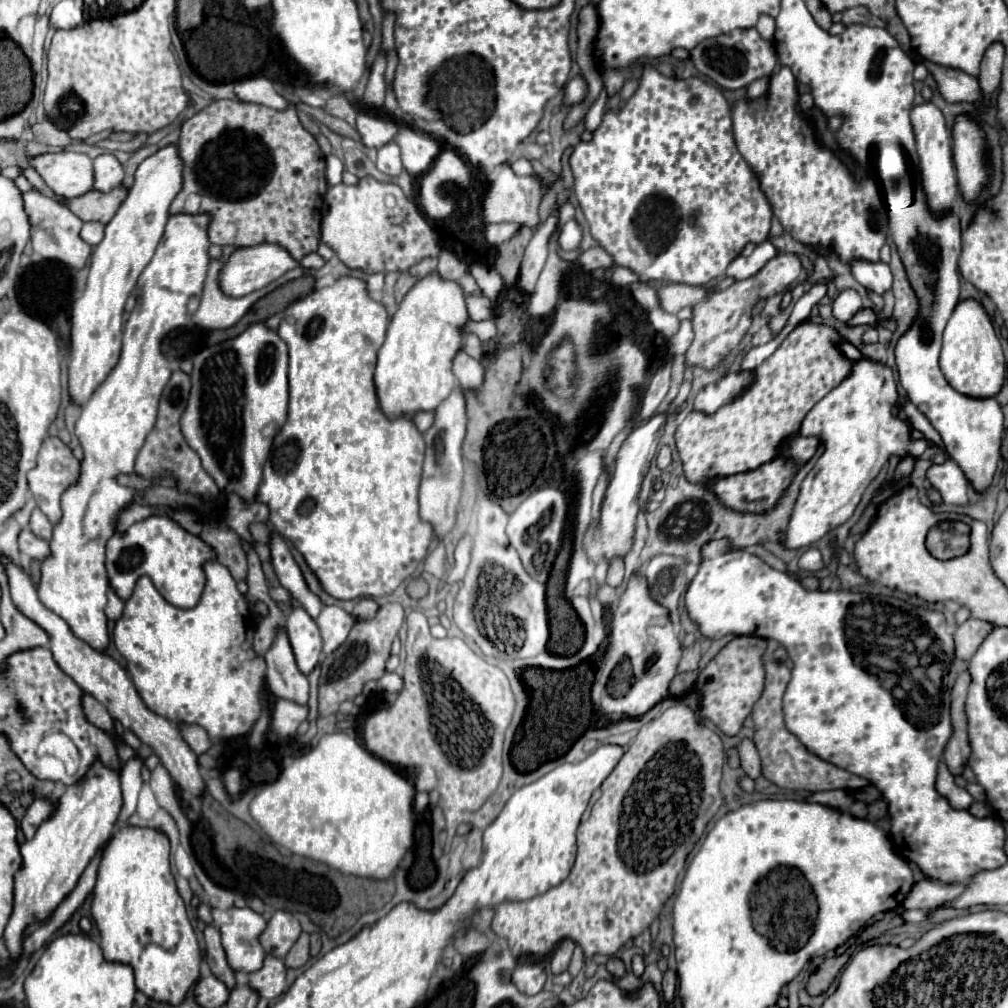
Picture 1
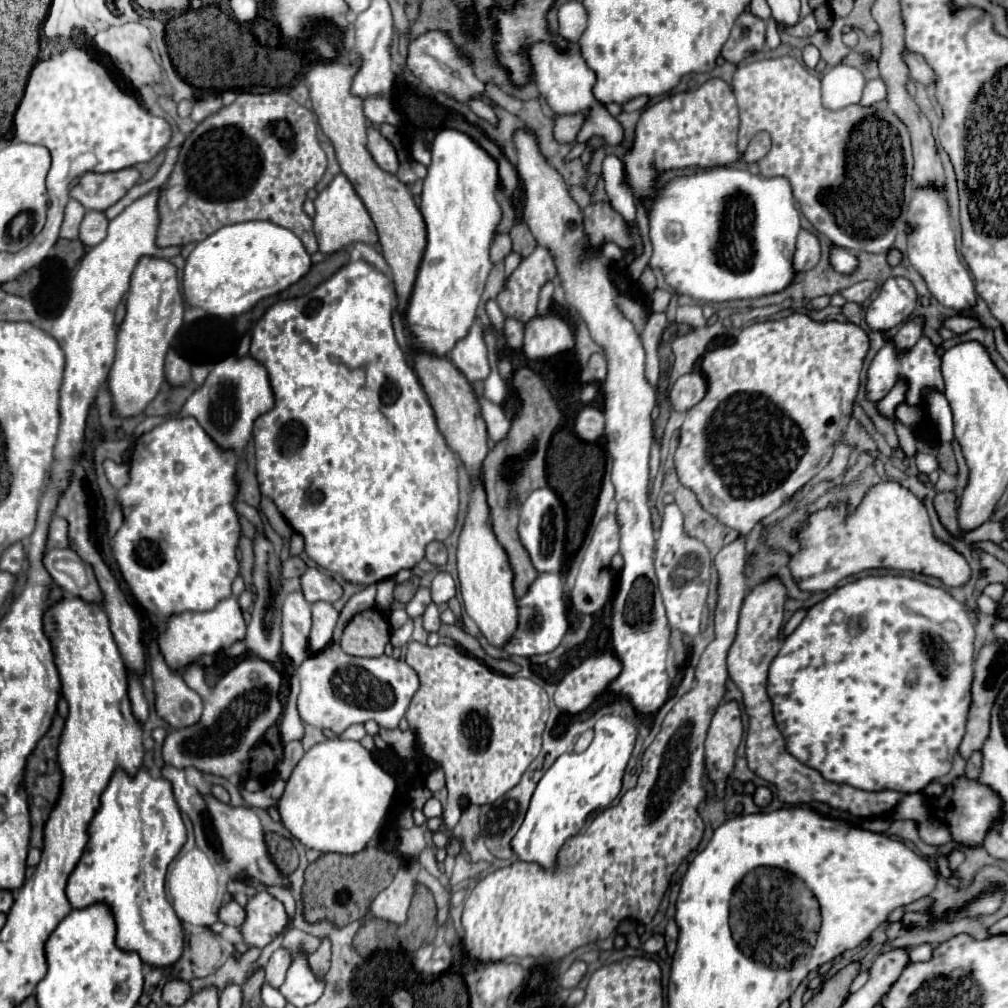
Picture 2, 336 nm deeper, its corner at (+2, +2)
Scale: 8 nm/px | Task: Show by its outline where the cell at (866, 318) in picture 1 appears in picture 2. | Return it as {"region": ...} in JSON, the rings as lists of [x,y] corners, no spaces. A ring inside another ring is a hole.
{"region":[[[953,316],[953,318],[945,318],[943,320],[943,326],[957,332],[957,334],[963,334],[971,328],[983,328],[983,324],[977,320],[977,318],[971,318],[971,316]]]}

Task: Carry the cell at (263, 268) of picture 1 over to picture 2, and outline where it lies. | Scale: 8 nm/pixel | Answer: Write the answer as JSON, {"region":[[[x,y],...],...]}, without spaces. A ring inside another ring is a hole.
{"region":[[[261,220],[231,224],[231,226],[223,226],[221,230],[199,242],[195,250],[189,254],[183,270],[183,292],[191,306],[199,306],[205,312],[211,312],[219,318],[233,318],[253,308],[261,298],[273,296],[285,290],[287,286],[295,284],[299,278],[303,278],[309,272],[309,266],[311,266],[311,258],[305,252],[301,240],[291,230]]]}

